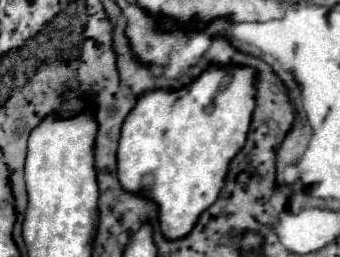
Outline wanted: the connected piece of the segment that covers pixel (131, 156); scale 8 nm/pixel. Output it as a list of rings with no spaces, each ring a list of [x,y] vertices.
[[[212,66],[210,70],[202,72],[190,86],[186,86],[182,90],[174,90],[174,92],[168,92],[168,94],[164,90],[154,90],[154,92],[148,92],[148,94],[144,94],[144,96],[138,98],[136,108],[130,112],[130,116],[126,118],[126,124],[122,126],[122,140],[120,140],[120,146],[118,146],[118,178],[120,178],[120,184],[122,184],[122,188],[126,192],[146,196],[146,198],[150,198],[152,202],[158,204],[160,230],[162,230],[164,238],[168,238],[168,240],[180,240],[180,238],[188,236],[192,232],[192,228],[196,226],[200,214],[210,204],[216,202],[218,192],[220,192],[220,188],[224,184],[226,172],[228,172],[228,164],[230,164],[230,160],[238,154],[238,150],[246,142],[246,132],[248,132],[248,126],[250,126],[252,110],[254,110],[254,70],[252,68],[238,68],[238,66],[230,66],[230,68]]]

